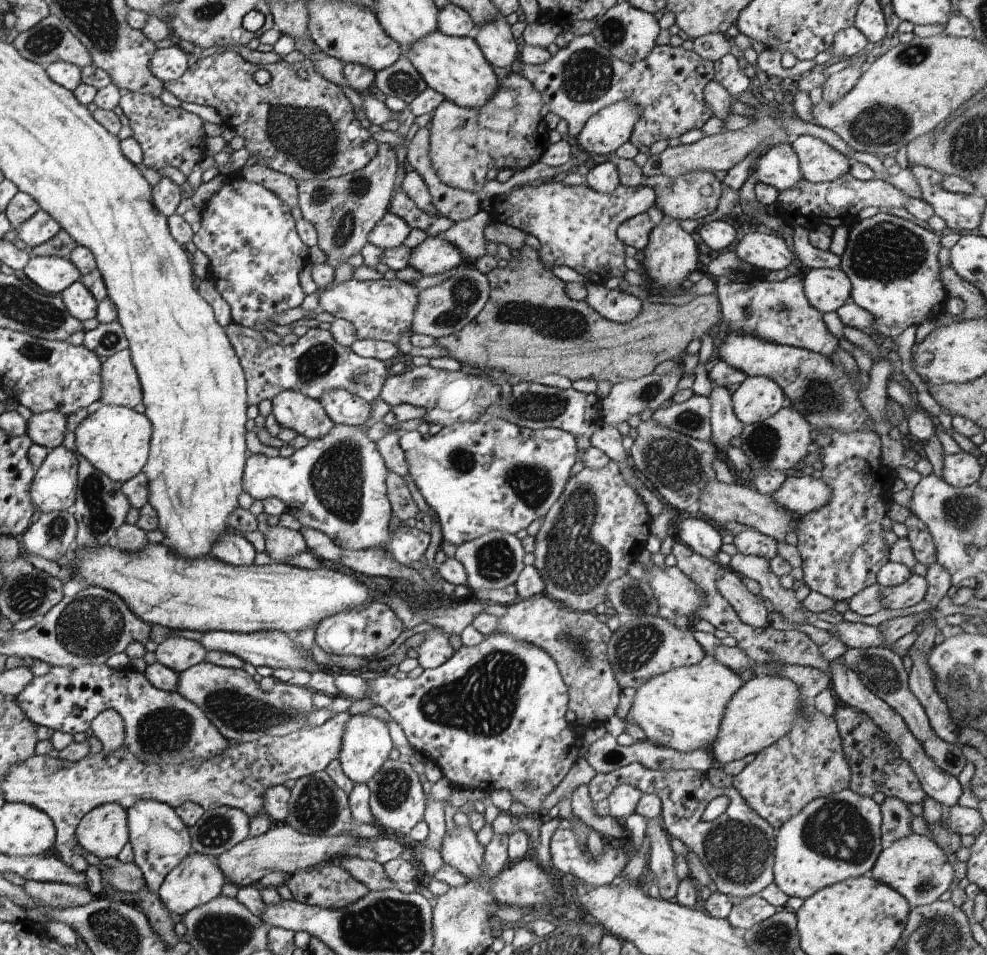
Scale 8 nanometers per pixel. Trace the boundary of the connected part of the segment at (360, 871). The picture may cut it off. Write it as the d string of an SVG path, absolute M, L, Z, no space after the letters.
M342 856L341 865L356 880L363 882L370 891L396 889L396 883L386 874L383 864L360 857Z

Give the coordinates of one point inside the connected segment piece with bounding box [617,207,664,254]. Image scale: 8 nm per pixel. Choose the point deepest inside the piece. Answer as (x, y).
(634, 231)

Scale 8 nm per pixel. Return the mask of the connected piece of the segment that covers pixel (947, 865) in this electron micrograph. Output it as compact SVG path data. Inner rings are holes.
M914 833L892 844L885 845L869 875L874 880L887 884L901 894L907 900L910 909L924 906L924 904L932 904L954 882L954 865L950 863L944 851L928 835Z

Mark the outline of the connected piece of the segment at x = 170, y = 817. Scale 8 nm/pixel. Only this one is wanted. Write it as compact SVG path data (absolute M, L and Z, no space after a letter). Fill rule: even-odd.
M137 800L132 807L126 809L128 813L129 843L133 850L133 861L142 871L147 888L156 893L168 878L170 871L173 871L188 855L192 854L192 840L188 826L185 821L177 815L177 811L169 804L158 802L158 800Z

